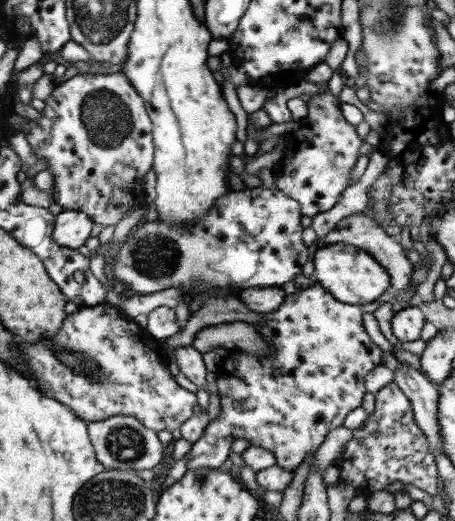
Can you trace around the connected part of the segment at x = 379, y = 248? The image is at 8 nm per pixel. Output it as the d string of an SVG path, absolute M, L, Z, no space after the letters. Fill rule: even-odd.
M357 213L348 218L343 218L343 220L325 236L324 240L325 244L316 244L318 246L325 246L335 243L347 243L357 246L357 248L362 248L363 251L369 253L377 263L381 264L381 267L387 271L387 274L389 274L390 288L392 288L394 292L401 292L411 284L414 265L406 256L400 240L388 236L385 230L379 226L378 222L369 219L369 217Z

